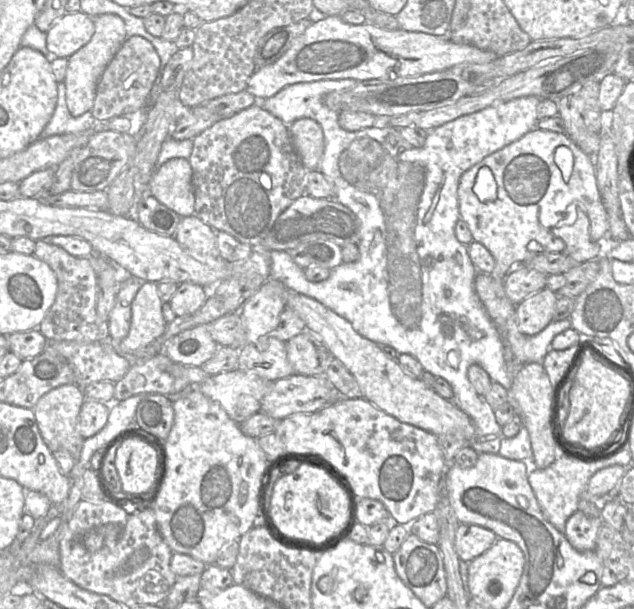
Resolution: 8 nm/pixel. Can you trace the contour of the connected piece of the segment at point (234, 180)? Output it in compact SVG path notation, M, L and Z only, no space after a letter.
M254 104L249 108L242 110L231 117L223 118L213 124L208 129L195 136L192 153L189 157L190 166L192 168L192 184L195 196L194 214L204 223L211 226L215 231L224 231L232 235L238 241L252 246L254 249L261 249L261 243L267 236L278 216L288 208L296 199L307 194L307 170L296 153L292 143L289 131L289 125L283 123L280 119L273 116L270 112L261 106Z

